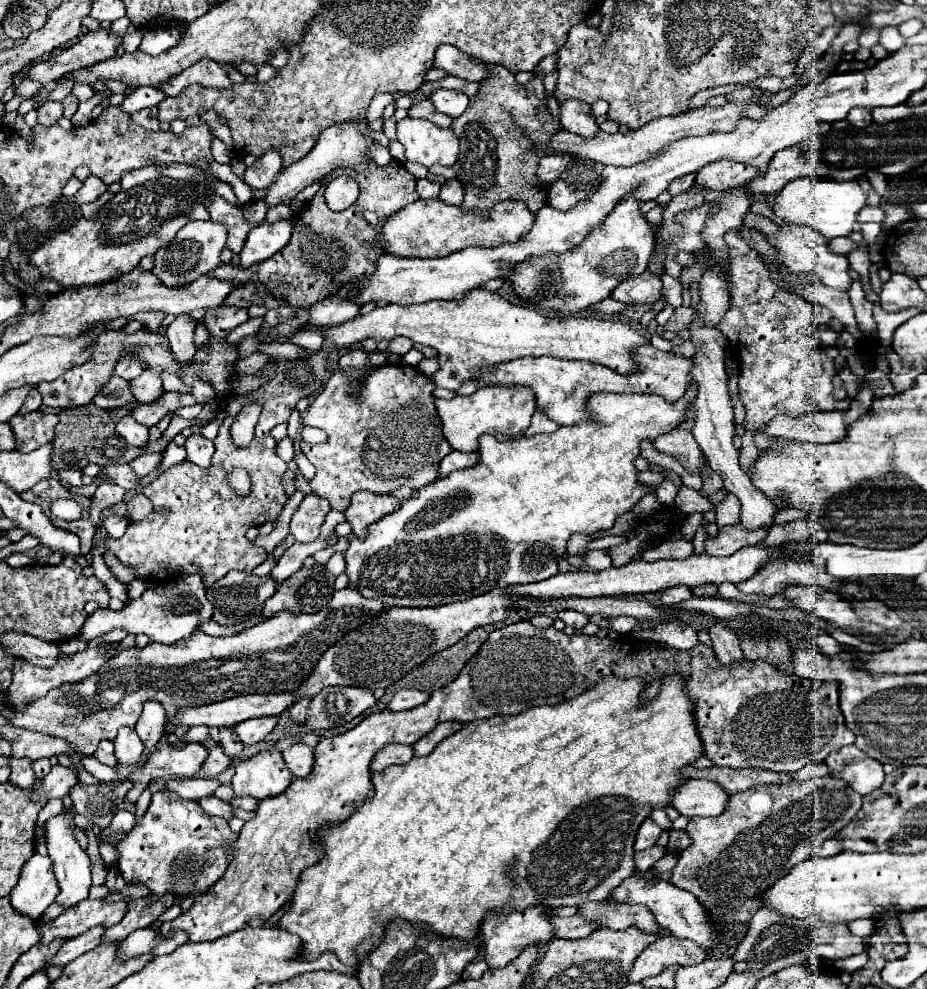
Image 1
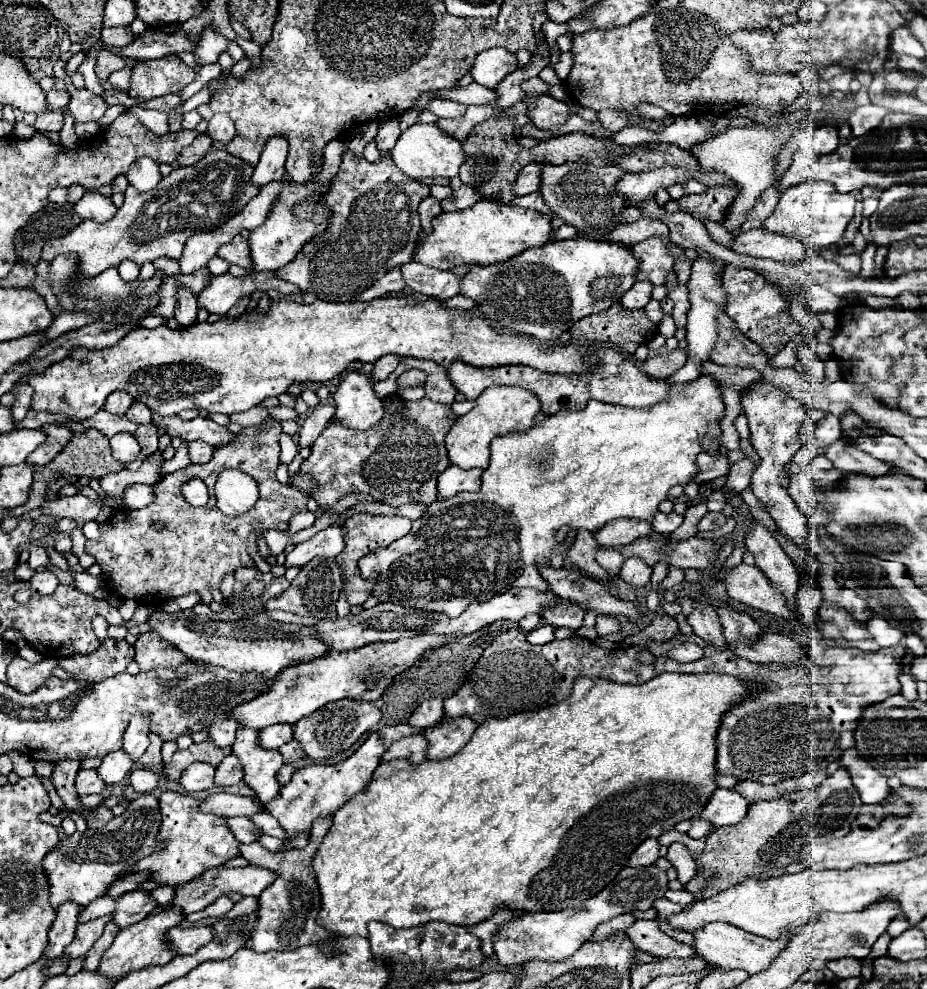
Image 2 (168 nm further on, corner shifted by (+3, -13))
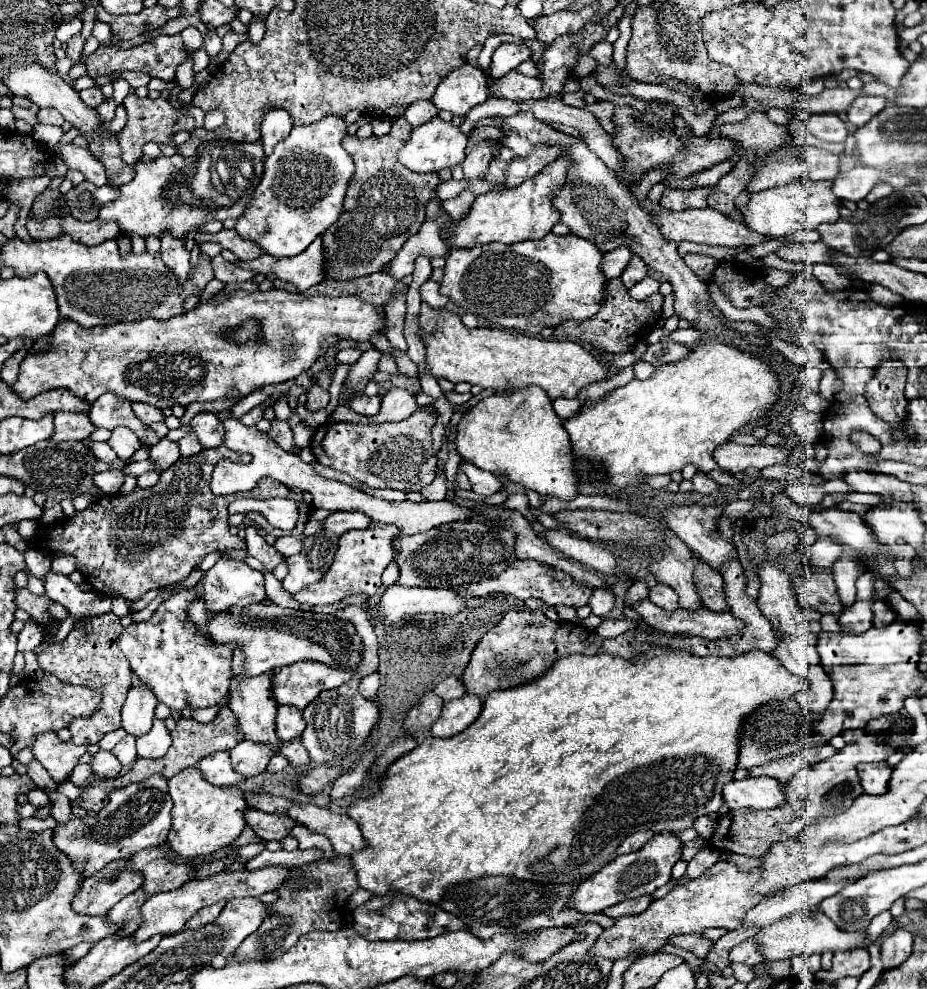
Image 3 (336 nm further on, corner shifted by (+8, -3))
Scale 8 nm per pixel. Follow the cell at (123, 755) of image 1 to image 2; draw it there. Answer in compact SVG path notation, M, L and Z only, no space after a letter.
M132 716L126 732L124 732L124 750L134 758L138 760L148 744L150 744L150 724L148 724L148 716Z

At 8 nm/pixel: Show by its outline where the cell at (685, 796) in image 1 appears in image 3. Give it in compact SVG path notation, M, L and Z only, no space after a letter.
M745 778L745 780L731 780L723 786L723 802L731 808L775 808L783 804L783 784L775 778Z

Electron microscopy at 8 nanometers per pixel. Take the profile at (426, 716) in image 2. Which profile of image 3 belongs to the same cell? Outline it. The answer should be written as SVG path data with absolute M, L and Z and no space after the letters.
M445 678L443 682L439 682L433 690L443 702L449 702L449 700L455 700L455 698L461 698L465 696L465 690L461 686L461 682L457 678Z

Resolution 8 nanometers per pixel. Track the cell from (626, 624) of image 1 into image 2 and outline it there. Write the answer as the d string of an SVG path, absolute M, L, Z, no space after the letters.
M600 614L600 616L596 618L596 632L606 638L606 636L612 634L612 632L620 632L620 624L618 624L618 620L616 620L614 616L604 616L604 614Z

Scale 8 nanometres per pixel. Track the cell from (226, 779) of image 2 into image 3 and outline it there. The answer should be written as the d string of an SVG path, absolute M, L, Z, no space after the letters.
M243 740L229 750L229 756L235 772L239 772L241 776L257 776L265 770L267 762L271 760L271 756L275 756L275 752L279 752L279 748L271 750L269 746L259 746L255 742Z

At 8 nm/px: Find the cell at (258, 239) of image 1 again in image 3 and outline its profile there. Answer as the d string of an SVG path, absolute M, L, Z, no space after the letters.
M331 116L309 126L295 126L291 134L279 146L275 146L273 154L265 160L265 174L261 178L261 184L257 186L247 206L247 212L243 212L235 224L237 234L245 240L259 244L265 254L275 258L285 258L303 252L319 234L323 234L323 230L327 230L327 226L335 224L343 210L343 196L347 182L355 170L351 156L341 146L345 134L347 126L343 118L331 118Z

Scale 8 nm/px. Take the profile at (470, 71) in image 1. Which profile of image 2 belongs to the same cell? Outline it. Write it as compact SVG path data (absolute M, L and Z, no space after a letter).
M490 48L476 56L470 74L474 76L474 82L494 90L516 68L518 68L518 60L512 52L504 48Z

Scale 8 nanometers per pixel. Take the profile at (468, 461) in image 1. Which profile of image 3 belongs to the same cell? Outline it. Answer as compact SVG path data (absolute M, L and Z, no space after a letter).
M467 460L459 462L459 472L463 472L469 478L473 492L477 492L481 496L491 496L491 494L495 494L495 492L501 490L501 480L495 474L485 472L481 468L475 468Z

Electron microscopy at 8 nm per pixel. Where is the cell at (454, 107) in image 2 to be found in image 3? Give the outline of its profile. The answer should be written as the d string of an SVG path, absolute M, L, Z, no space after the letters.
M469 64L451 72L449 78L437 86L431 102L439 110L449 110L455 116L467 114L473 106L487 100L487 76L483 70L471 68Z

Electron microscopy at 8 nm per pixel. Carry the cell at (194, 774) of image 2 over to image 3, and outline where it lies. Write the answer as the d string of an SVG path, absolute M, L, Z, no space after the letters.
M213 752L213 754L205 756L201 762L197 762L195 768L203 774L203 778L207 782L211 782L215 786L229 786L229 784L245 780L243 776L235 774L235 770L231 768L229 752Z

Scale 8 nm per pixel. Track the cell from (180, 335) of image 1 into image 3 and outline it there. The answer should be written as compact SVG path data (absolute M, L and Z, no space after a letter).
M161 234L161 258L183 288L183 284L191 276L189 254L187 250L183 250L183 238L171 238L171 234Z

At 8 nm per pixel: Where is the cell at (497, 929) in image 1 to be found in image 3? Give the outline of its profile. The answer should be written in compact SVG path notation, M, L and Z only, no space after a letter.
M671 832L655 834L655 838L647 846L643 846L643 850L617 856L607 866L603 866L599 874L587 878L583 886L579 886L577 892L569 898L567 906L571 910L579 910L581 914L591 914L591 912L601 912L623 900L653 894L657 888L665 886L671 880L671 868L679 860L679 846L681 842Z

